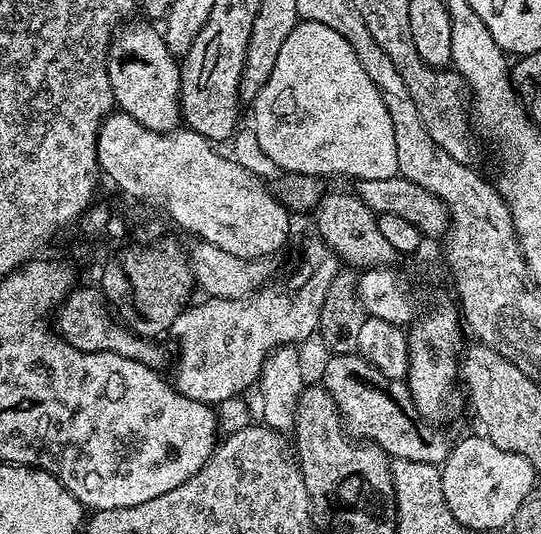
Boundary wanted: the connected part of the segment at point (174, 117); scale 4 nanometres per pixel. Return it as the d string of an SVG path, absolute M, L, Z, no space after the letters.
M125 26L111 40L108 49L108 76L112 98L121 112L129 114L146 129L169 132L181 126L180 69L177 56L168 51L164 36L152 27Z

